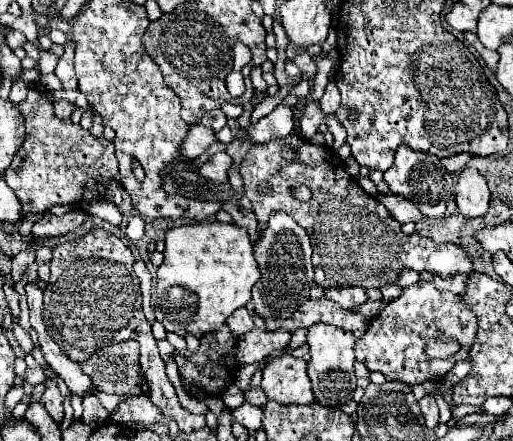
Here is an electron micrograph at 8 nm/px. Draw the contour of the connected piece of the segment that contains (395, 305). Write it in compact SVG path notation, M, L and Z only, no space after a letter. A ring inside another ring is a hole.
M420 280L404 288L402 296L388 302L380 316L370 320L366 334L356 340L356 360L362 362L370 372L382 372L390 380L402 380L410 386L422 384L424 380L440 382L446 372L460 360L466 360L472 336L476 334L476 316L460 304L460 296L452 292L440 292L432 282ZM430 340L458 342L460 350L448 358L430 360L424 352Z

